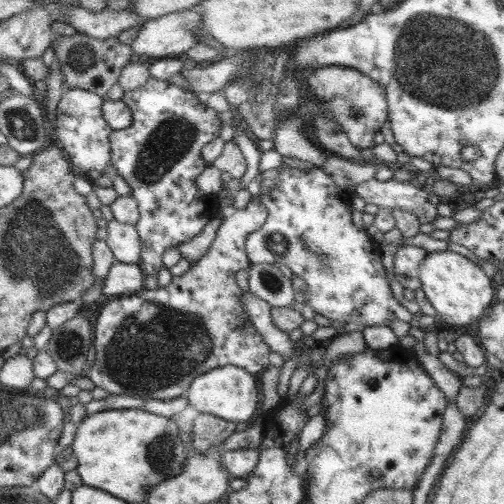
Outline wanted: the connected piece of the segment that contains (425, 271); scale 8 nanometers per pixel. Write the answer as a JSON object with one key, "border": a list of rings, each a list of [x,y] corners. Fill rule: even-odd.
{"border":[[[453,251],[432,252],[419,266],[419,279],[425,297],[435,308],[441,325],[466,326],[485,314],[494,304],[493,280],[478,264]]]}

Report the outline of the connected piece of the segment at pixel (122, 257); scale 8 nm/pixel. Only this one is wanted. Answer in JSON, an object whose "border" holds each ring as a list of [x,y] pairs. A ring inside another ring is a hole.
{"border":[[[116,219],[107,221],[105,242],[112,250],[116,261],[124,264],[139,264],[141,262],[141,243],[135,225],[124,224]]]}

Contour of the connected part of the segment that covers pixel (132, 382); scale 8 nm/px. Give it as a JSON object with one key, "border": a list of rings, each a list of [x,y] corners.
{"border":[[[249,201],[244,208],[229,211],[216,231],[216,237],[210,249],[204,253],[204,256],[200,257],[200,260],[196,261],[196,264],[191,265],[187,272],[184,272],[181,276],[172,277],[170,284],[165,287],[160,286],[156,289],[148,289],[145,287],[140,290],[140,292],[131,295],[123,295],[121,298],[118,297],[111,302],[107,302],[100,311],[100,315],[94,326],[93,346],[96,348],[94,364],[84,369],[84,376],[90,378],[98,388],[104,388],[110,395],[120,394],[122,396],[134,396],[134,398],[170,400],[170,398],[178,398],[178,396],[181,395],[185,396],[188,385],[192,383],[192,380],[194,380],[196,376],[216,367],[234,365],[244,368],[246,372],[250,372],[250,374],[254,375],[259,375],[266,369],[269,366],[268,356],[270,356],[271,350],[268,348],[268,344],[262,340],[260,333],[256,332],[256,328],[254,328],[252,321],[248,318],[246,311],[244,311],[244,307],[242,307],[241,296],[243,291],[236,283],[236,272],[248,268],[251,265],[250,259],[246,254],[245,243],[251,232],[256,232],[259,228],[262,228],[262,225],[266,222],[267,216],[268,209],[266,209],[261,202]]]}

